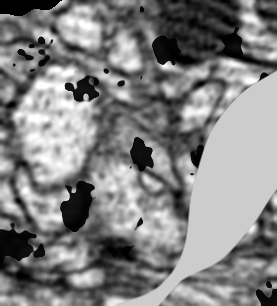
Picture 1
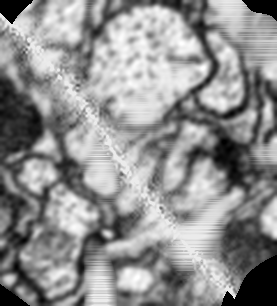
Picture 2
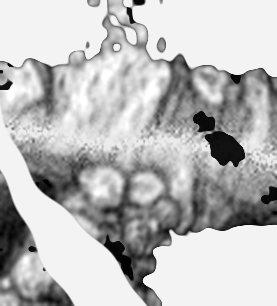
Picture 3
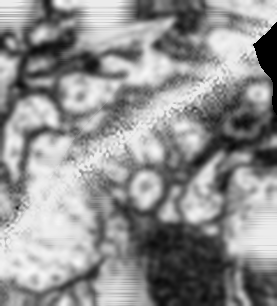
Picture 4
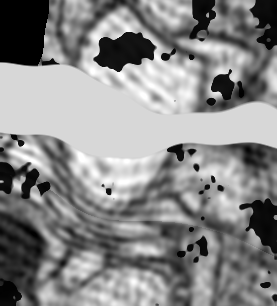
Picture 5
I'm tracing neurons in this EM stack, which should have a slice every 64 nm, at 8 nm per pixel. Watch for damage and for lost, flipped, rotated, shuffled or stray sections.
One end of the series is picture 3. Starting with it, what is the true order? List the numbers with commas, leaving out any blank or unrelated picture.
3, 4, 2, 5, 1

